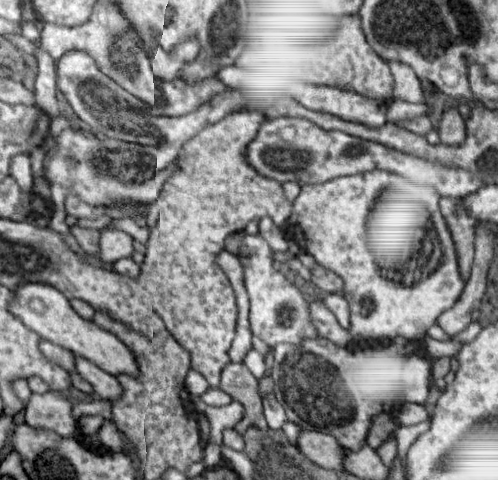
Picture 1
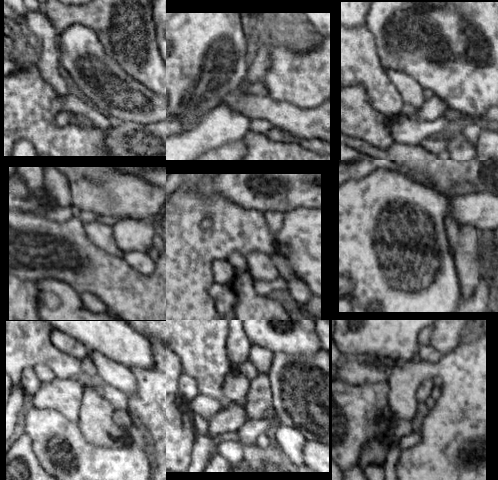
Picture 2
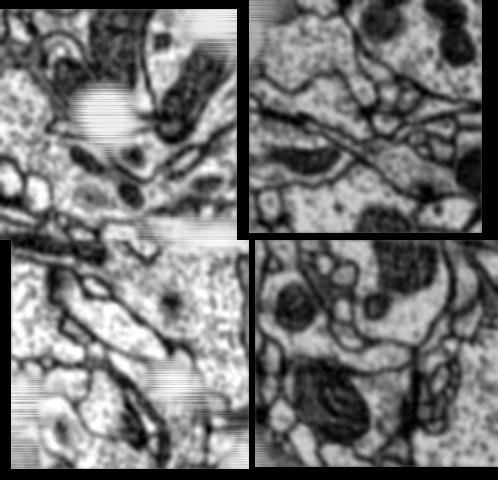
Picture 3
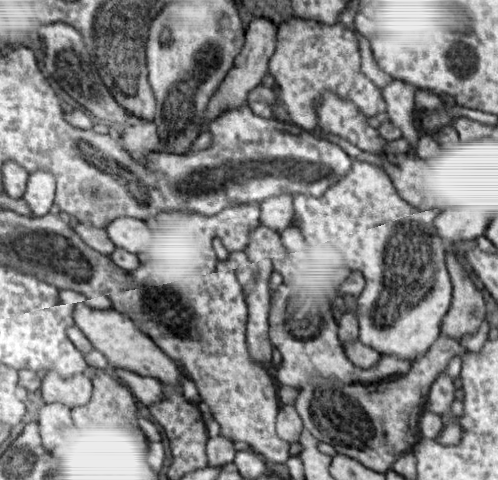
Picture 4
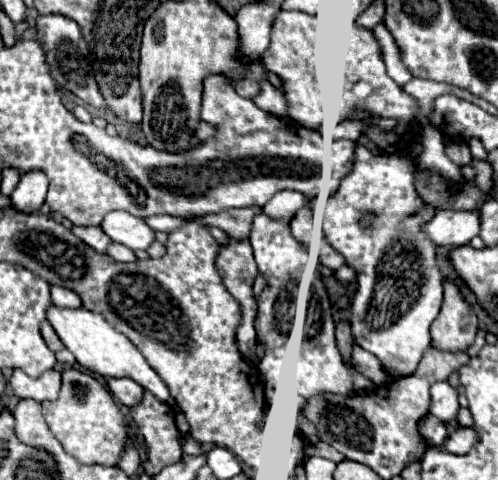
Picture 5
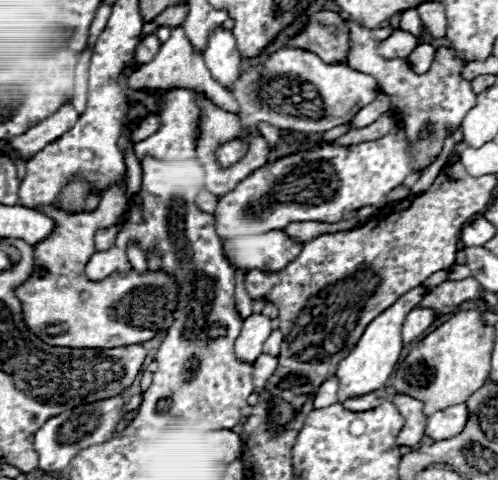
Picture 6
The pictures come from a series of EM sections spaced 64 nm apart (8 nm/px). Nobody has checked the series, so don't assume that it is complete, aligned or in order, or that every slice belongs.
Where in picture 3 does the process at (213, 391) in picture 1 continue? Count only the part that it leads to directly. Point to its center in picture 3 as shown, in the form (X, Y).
(216, 404)

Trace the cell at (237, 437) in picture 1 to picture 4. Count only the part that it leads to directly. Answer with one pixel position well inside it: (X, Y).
(248, 462)

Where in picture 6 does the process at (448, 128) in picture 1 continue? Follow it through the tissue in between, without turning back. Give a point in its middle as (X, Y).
(175, 16)

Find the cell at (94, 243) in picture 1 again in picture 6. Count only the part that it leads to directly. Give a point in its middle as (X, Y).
(264, 367)

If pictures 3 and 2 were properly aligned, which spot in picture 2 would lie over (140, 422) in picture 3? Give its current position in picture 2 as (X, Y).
(134, 434)

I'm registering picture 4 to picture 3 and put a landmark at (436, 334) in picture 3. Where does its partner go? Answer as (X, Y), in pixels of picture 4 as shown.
(441, 345)

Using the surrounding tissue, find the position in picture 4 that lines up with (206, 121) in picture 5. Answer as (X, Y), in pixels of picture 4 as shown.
(215, 127)

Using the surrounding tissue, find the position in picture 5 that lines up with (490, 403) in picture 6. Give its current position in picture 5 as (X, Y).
(49, 464)

